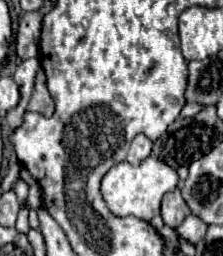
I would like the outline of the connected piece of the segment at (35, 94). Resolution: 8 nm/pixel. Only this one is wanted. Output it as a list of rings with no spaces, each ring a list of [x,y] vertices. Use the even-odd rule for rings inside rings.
[[[38,71],[36,73],[36,85],[34,85],[34,91],[32,91],[32,97],[28,101],[28,111],[38,111],[46,117],[50,117],[54,113],[54,101],[46,89],[46,77],[44,77],[44,71]]]

